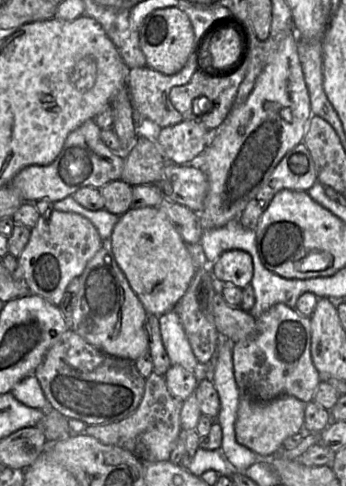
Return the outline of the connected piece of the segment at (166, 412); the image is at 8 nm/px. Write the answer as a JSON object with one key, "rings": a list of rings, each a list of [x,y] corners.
{"rings":[[[155,371],[146,379],[145,392],[138,408],[123,420],[103,425],[91,425],[85,433],[103,444],[128,450],[144,463],[169,461],[176,441],[182,434],[180,414],[183,400],[169,391],[165,377]]]}

